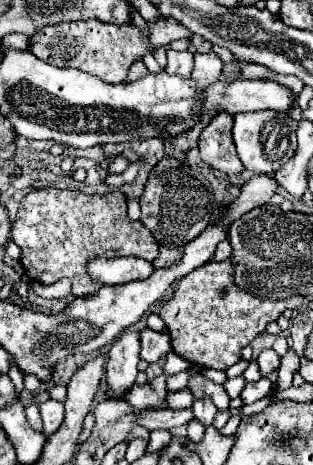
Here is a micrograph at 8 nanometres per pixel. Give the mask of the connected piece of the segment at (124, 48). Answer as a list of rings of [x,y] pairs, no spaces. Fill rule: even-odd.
[[[74,21],[66,25],[48,25],[42,33],[30,37],[30,51],[56,67],[74,67],[86,73],[102,77],[102,81],[122,83],[128,75],[130,65],[142,59],[148,41],[144,41],[138,27],[130,25],[106,25],[100,21]]]

